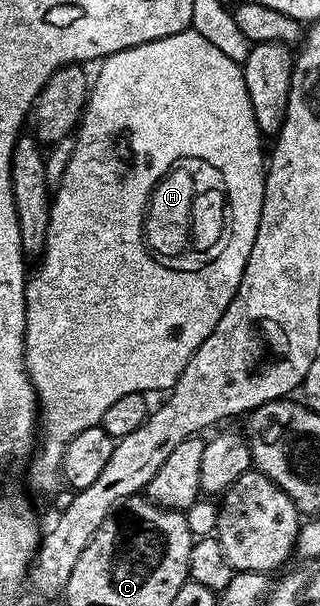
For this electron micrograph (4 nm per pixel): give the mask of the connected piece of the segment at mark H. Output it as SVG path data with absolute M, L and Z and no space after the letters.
M179 153L175 157L171 159L167 159L167 163L165 165L165 170L161 175L158 176L157 180L152 180L152 184L149 184L149 193L144 196L144 202L139 206L139 214L142 219L143 224L143 234L142 234L142 242L143 247L146 248L146 254L151 255L151 259L155 259L155 263L159 263L159 267L166 267L165 273L167 275L184 275L184 273L190 271L195 275L201 272L203 265L201 263L187 263L186 265L181 262L181 241L183 241L183 235L185 235L185 229L181 229L181 225L185 225L185 219L189 221L189 215L191 215L191 209L195 209L197 207L197 203L199 199L203 199L204 197L211 197L213 195L219 195L221 197L231 197L230 194L227 193L226 182L227 174L221 173L218 165L213 165L213 160L205 161L205 156L198 156L194 153Z

